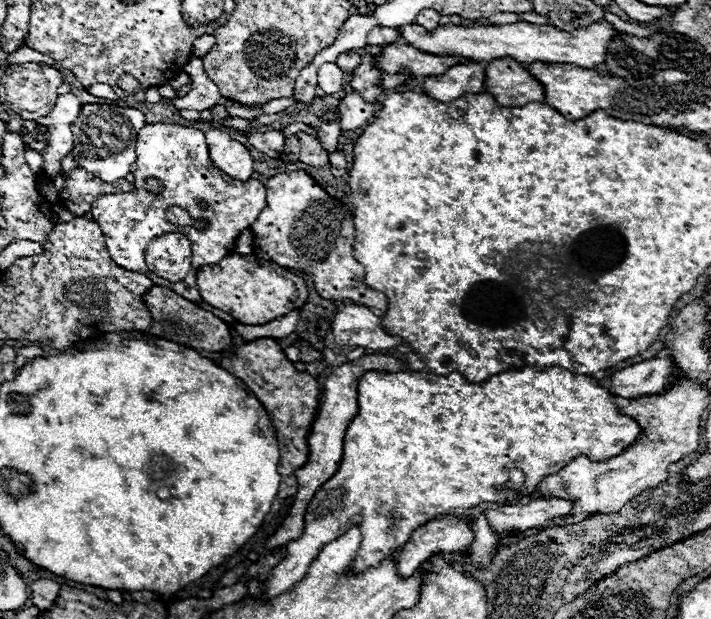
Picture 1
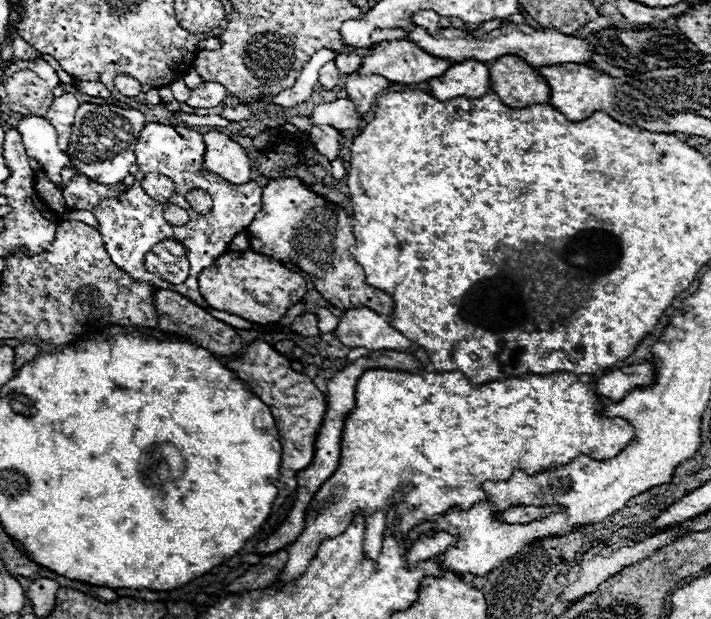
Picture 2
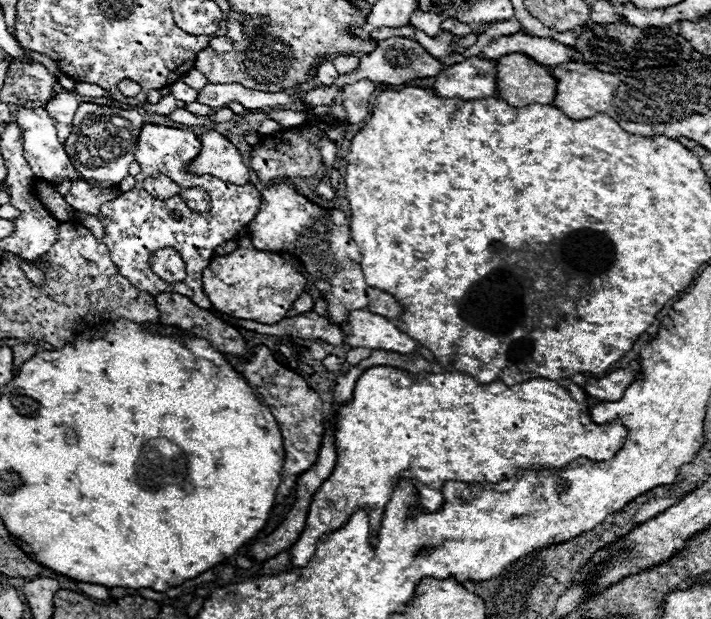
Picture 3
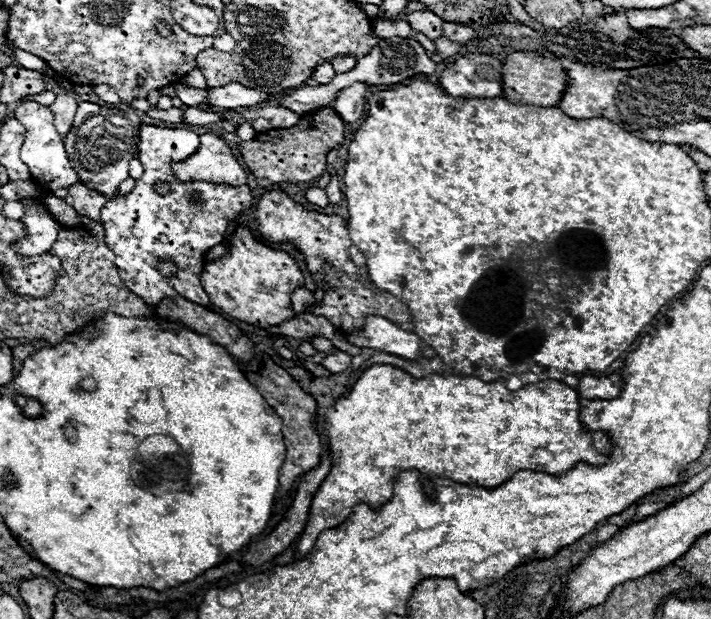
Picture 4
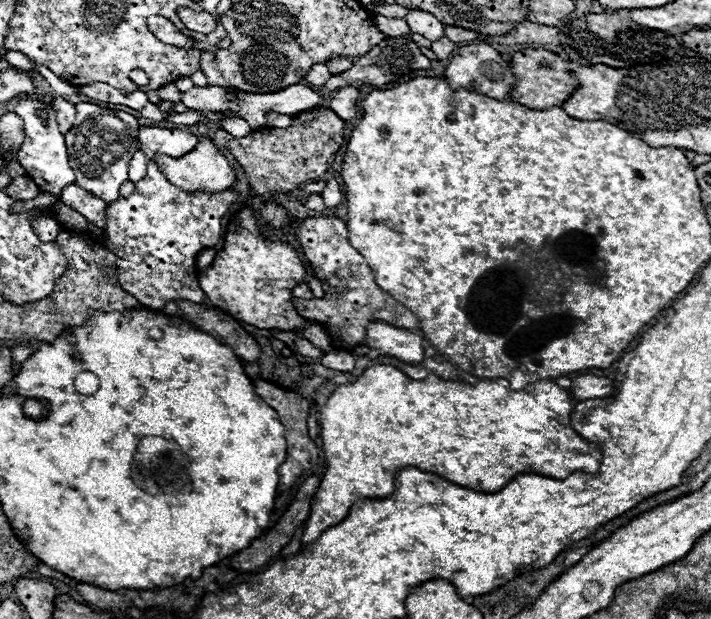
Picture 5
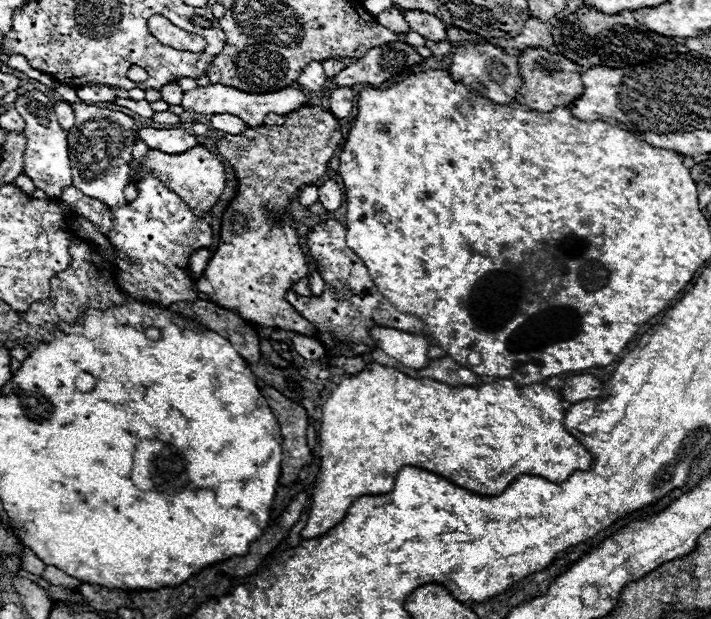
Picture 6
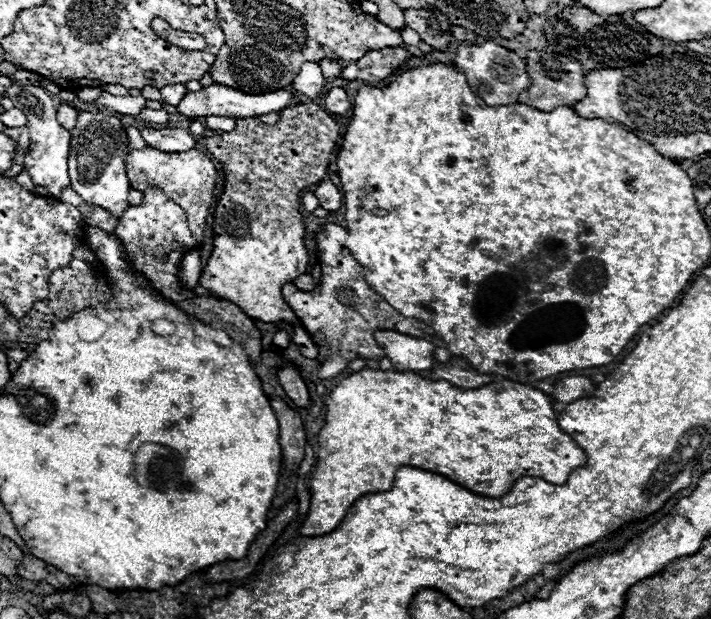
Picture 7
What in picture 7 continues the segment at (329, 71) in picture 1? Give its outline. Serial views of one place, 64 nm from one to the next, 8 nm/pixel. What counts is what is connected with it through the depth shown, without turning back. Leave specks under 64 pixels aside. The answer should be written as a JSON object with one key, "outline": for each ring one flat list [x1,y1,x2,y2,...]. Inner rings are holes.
{"outline":[[308,62,300,68,296,80,292,82,292,88,298,92,298,94,304,94,308,98,318,98,318,94,322,92,324,88,324,76,322,76,322,70,316,62]]}

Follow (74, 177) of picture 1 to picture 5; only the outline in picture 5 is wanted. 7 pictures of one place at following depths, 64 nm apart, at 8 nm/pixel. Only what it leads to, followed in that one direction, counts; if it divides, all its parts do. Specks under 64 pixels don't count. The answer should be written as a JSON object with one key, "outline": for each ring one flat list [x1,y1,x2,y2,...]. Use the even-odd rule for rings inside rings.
{"outline":[[72,184,72,188,64,188,64,192,60,194,60,200,68,204,70,208,74,208,76,212,80,212,100,230,106,228,106,202,104,200,92,196,90,192,82,190,76,184]]}

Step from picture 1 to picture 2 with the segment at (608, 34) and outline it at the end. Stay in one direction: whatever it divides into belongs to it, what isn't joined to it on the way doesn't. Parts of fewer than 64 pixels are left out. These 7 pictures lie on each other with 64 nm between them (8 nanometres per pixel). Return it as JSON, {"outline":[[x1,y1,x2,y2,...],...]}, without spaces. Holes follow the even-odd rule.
{"outline":[[518,24,518,26,492,30,492,32,484,34,482,38,472,38,470,32,462,32,462,30,456,30,456,28,440,28,436,38,434,38,424,28,414,26,408,32,408,40,412,40,416,46,420,46,424,52,428,52,436,58,446,58,446,60,454,60,454,62,468,60,468,58,476,58,476,60,482,60,482,62,492,62,492,60,496,60,504,54,516,54,516,56,524,58,528,64,540,68,540,66,552,66,552,64,564,64,564,62,574,62,574,64,588,62,592,42,596,38,592,34,586,36,586,38,570,38,570,36,564,36,556,30,536,32,528,24]]}

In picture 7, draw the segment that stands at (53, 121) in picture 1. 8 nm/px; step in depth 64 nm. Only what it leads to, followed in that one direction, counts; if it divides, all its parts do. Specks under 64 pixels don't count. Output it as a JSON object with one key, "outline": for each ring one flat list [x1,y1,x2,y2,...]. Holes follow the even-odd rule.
{"outline":[[60,104,58,106,58,120,60,124,64,124,64,128,74,128,76,126,76,118,78,118,78,110,68,106,68,104]]}

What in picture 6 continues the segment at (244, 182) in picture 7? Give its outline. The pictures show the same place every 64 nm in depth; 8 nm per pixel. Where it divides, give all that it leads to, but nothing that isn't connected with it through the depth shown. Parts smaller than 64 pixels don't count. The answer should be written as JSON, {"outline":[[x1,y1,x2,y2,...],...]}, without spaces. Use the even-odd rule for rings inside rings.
{"outline":[[304,106,296,112,290,112,284,116,286,122,282,126,246,126,240,134,226,134,224,138,214,142,214,150,232,166,236,178,238,178,238,192,234,200,224,208,224,214,220,218,220,240,218,240,218,254,214,254,204,268,202,276,196,280,196,286,200,292,208,294,208,298,224,308,238,310,244,320,262,324,262,326,278,326,282,330,292,330,304,336,316,338,314,326,304,320,288,302,286,302,286,290,292,288,294,282,308,276,308,264,306,256,298,244,298,232,294,218,288,214,288,204,292,198,300,192,302,186,318,182,324,172,328,160,334,156,334,150,342,142,342,132,338,120,332,116,332,112,320,108,320,106]]}

